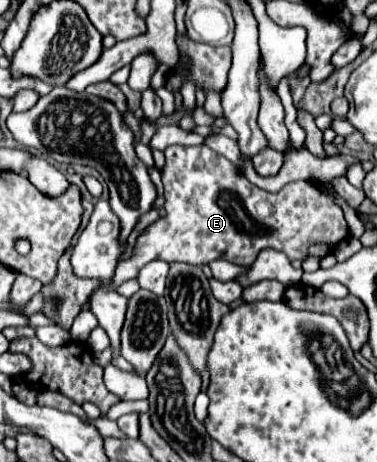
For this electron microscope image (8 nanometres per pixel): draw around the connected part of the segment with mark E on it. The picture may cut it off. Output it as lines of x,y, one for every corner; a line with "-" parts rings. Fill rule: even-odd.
171,145
165,149
165,169
161,171
163,187
165,187
165,215
149,225
145,233
137,239
135,255
123,263
117,265
115,277
111,285
105,285
109,289
117,289
123,281
135,279
139,269
153,261
183,261
193,265
203,265
215,259
227,259
235,265
249,267
261,249
273,247
283,251
289,259
307,259
307,257
325,257
329,255
341,239
349,235
347,221
343,217
341,207
335,205
335,201
325,195
315,183
309,181
295,181
285,185
279,193
267,193
247,181
247,177
241,177
235,173
235,165
225,159
223,155
211,151
207,145
195,145
195,147
183,147
183,145
-
267,201
267,211
263,213
261,203

